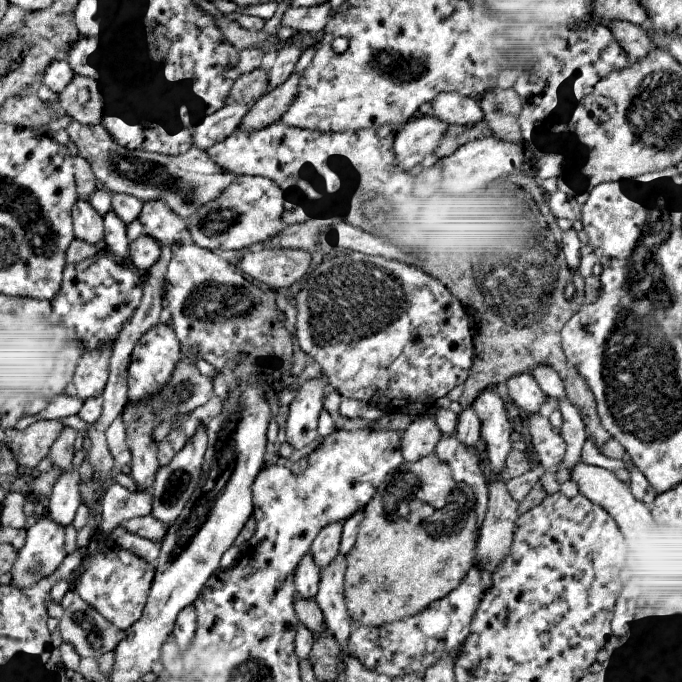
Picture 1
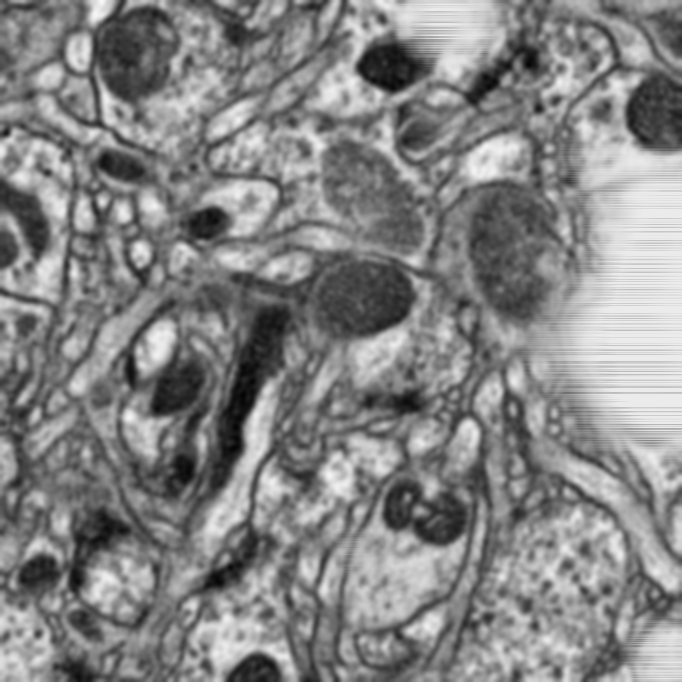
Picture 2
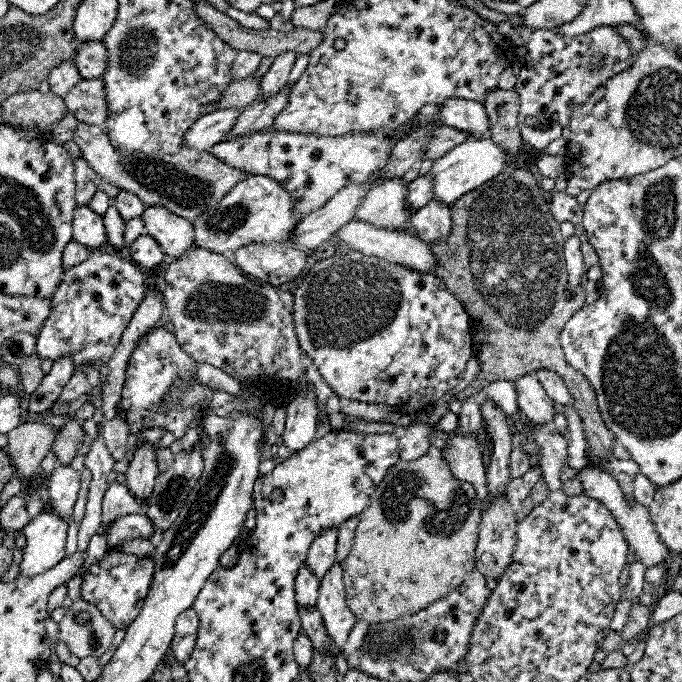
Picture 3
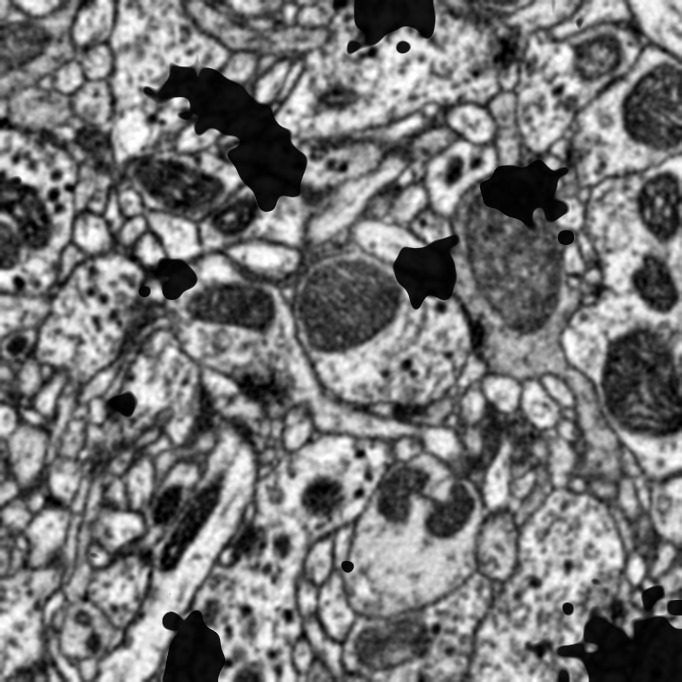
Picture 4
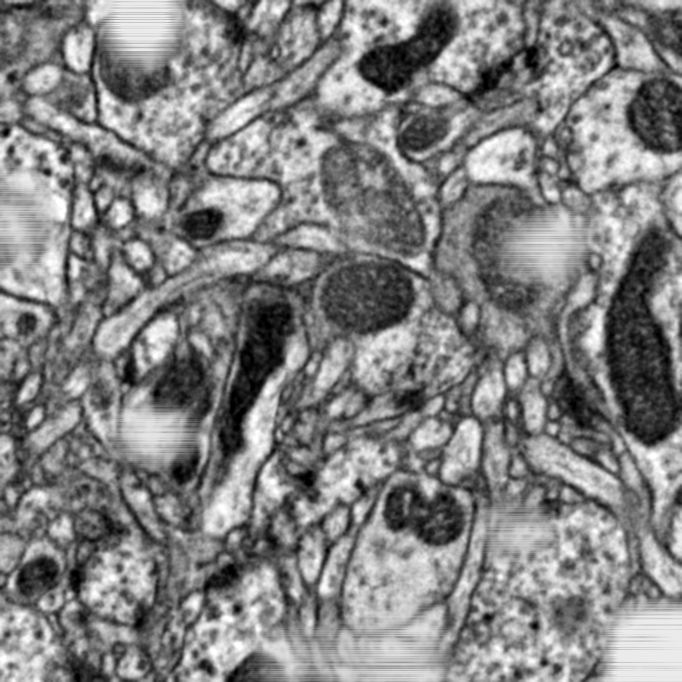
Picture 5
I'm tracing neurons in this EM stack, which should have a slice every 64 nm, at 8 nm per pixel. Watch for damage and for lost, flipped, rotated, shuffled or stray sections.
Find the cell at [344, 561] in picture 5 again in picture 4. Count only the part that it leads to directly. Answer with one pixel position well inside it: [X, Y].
[334, 612]

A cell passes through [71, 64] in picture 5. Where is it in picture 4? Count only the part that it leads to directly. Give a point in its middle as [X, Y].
[98, 63]

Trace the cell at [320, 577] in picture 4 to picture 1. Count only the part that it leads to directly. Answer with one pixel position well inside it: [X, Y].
[326, 547]

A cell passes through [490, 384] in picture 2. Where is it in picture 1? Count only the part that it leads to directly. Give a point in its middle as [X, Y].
[496, 427]

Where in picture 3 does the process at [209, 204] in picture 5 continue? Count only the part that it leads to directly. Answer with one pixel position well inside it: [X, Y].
[258, 210]

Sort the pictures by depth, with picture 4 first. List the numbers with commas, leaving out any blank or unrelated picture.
4, 3, 1, 2, 5

